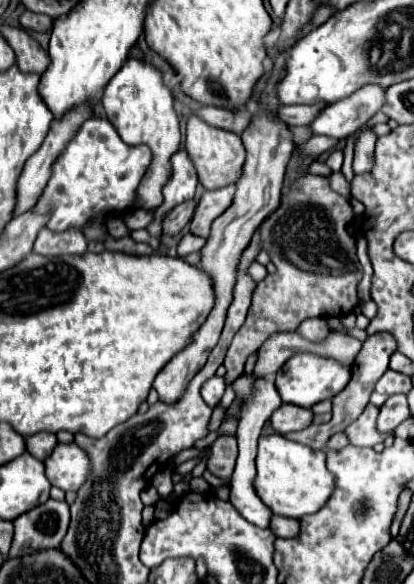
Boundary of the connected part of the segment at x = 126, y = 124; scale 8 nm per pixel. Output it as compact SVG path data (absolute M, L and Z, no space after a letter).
M128 60L120 68L118 76L114 76L114 80L110 80L110 84L104 88L102 106L106 110L106 118L110 120L110 124L114 124L118 136L128 146L144 144L150 148L152 162L138 186L138 200L134 202L136 204L134 208L156 210L164 202L162 188L172 176L170 156L180 148L180 130L174 112L172 92L164 86L162 74L156 68L152 68L148 62Z

